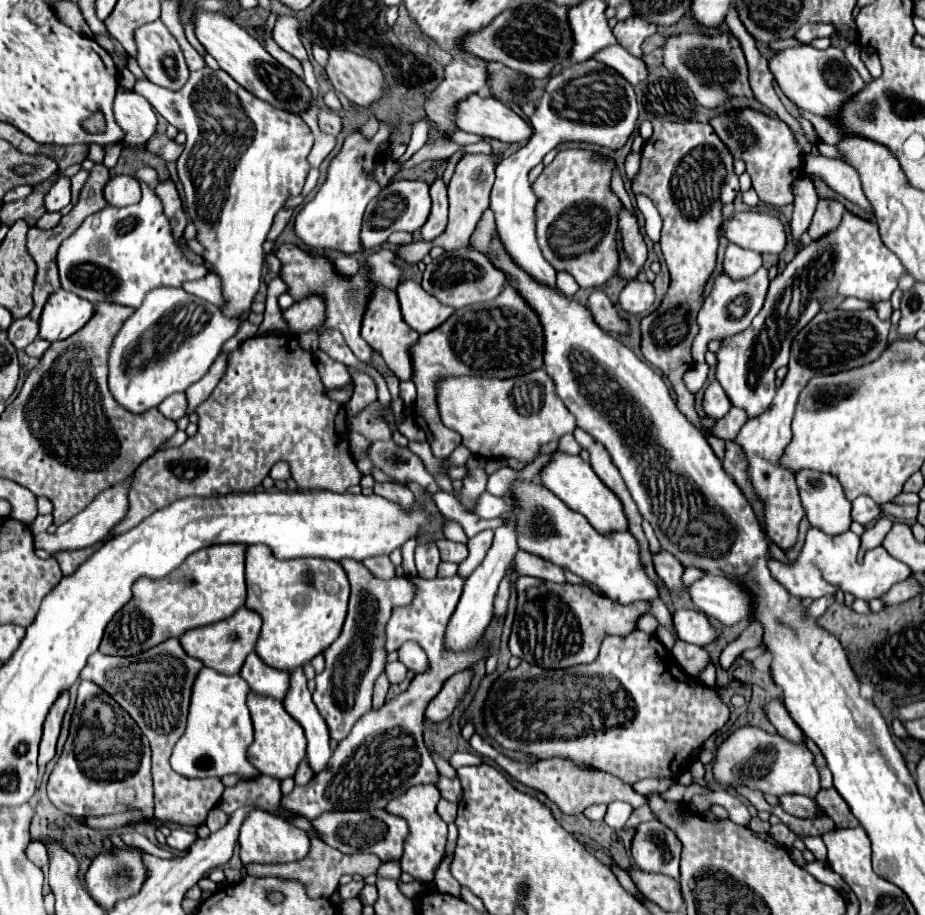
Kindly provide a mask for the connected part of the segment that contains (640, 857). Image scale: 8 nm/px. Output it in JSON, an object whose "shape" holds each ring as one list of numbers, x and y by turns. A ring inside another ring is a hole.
{"shape":[[653,820,637,826,633,858,643,872,659,872,679,880,679,838,665,824]]}

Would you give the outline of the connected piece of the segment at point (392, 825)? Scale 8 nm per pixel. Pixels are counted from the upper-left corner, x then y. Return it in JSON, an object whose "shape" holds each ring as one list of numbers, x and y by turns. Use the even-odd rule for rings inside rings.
{"shape":[[339,810,339,812,325,812,313,820,315,830,323,836,323,840,343,852,343,854,357,854,357,852,371,852,379,856,383,862,399,860,403,856,403,842,409,832,407,820,389,814,387,810]]}

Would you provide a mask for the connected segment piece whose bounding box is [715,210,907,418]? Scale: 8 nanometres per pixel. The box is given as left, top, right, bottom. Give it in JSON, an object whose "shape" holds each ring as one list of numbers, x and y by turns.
{"shape":[[845,210,843,220,835,230,831,230,831,232,823,234,821,238,813,240,811,244,803,246,797,252,797,256,785,266,785,270,777,278,771,280,765,306,753,318,751,328,739,332,735,336,727,336,727,340,721,340,721,348,715,352,715,356,717,356,715,378,727,392,731,404,747,410,749,418,759,416,769,408,769,404,775,396,775,370,789,362,789,348,791,348,793,338,823,308,823,300,829,300,835,296,845,296,845,298,855,296,859,300,867,300,869,304,875,304,877,300,889,300,891,294,899,288,899,276,903,276,903,274,907,274,907,270,897,260,897,256,887,252,887,248,883,246,879,232,877,232,877,224]]}

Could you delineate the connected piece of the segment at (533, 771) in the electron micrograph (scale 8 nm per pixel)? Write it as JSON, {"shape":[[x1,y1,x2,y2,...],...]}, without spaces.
{"shape":[[473,734,471,748,477,754,495,760,511,778,523,782,529,788,535,788,535,790,543,792,551,802,555,802,561,808,563,814,581,814,587,806,593,806,593,804,611,804,615,800,623,800,623,802,627,802,627,804,631,804,635,808,649,804,649,798,643,796,643,794,637,794,633,790,633,786,629,786,629,784,621,782,617,776,611,776,609,772,603,772,603,770,597,770,597,768,573,764,571,760,563,760,563,758,537,760,535,764,533,762,509,760,509,758,501,756,501,752,497,752,491,744,487,744,479,734]]}

